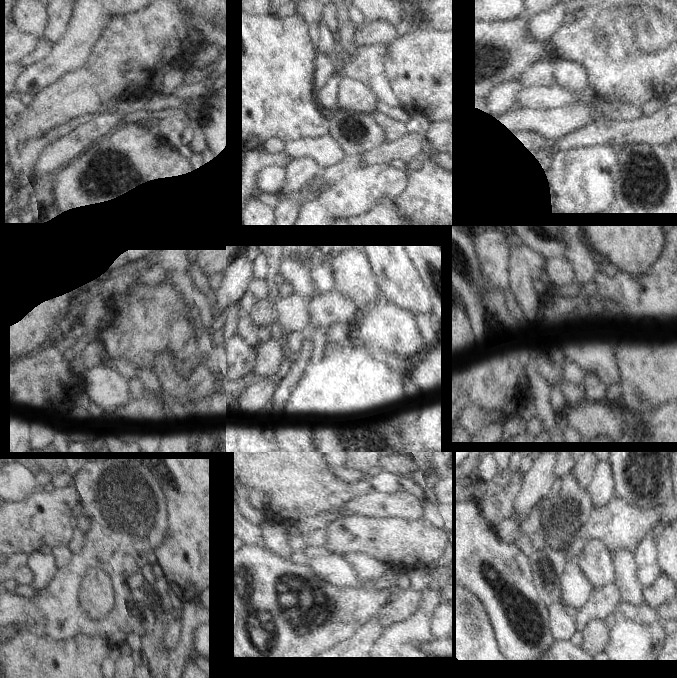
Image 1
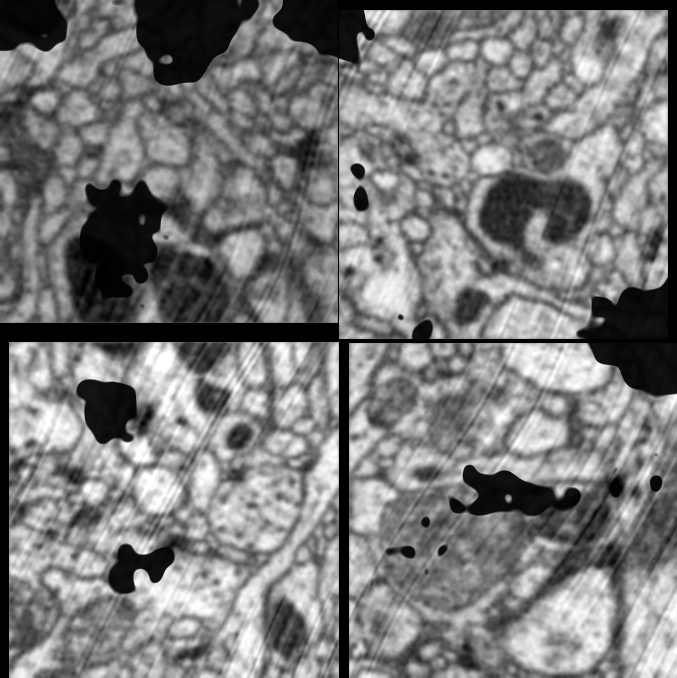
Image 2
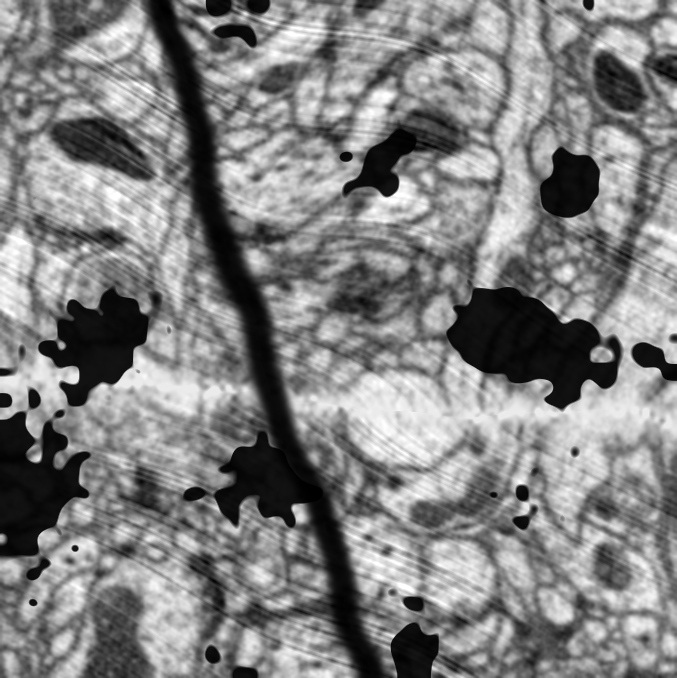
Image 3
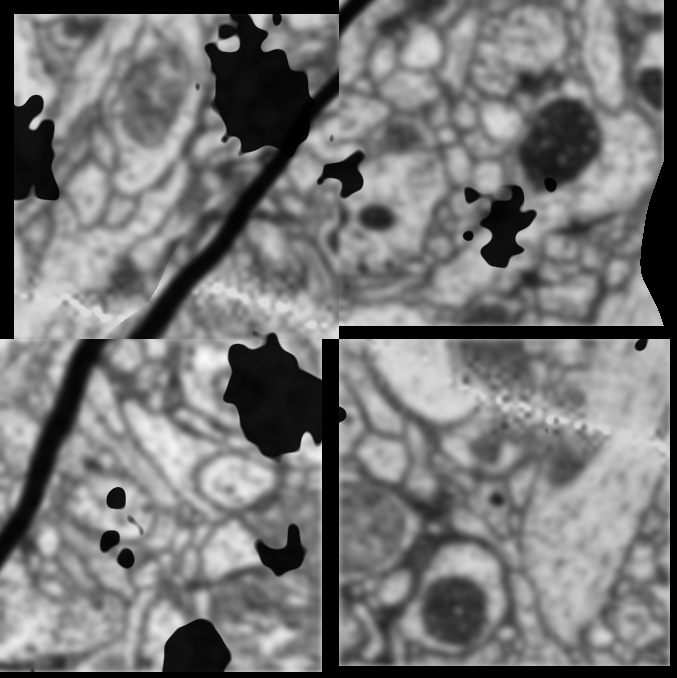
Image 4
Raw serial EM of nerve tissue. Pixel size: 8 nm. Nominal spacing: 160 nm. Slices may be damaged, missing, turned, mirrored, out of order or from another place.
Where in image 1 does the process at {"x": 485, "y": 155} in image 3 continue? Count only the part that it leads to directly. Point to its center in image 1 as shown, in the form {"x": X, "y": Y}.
{"x": 108, "y": 387}

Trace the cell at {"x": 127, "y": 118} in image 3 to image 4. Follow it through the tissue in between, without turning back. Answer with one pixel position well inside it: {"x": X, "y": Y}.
{"x": 88, "y": 189}

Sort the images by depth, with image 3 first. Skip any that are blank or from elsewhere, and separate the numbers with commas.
3, 4, 2, 1

